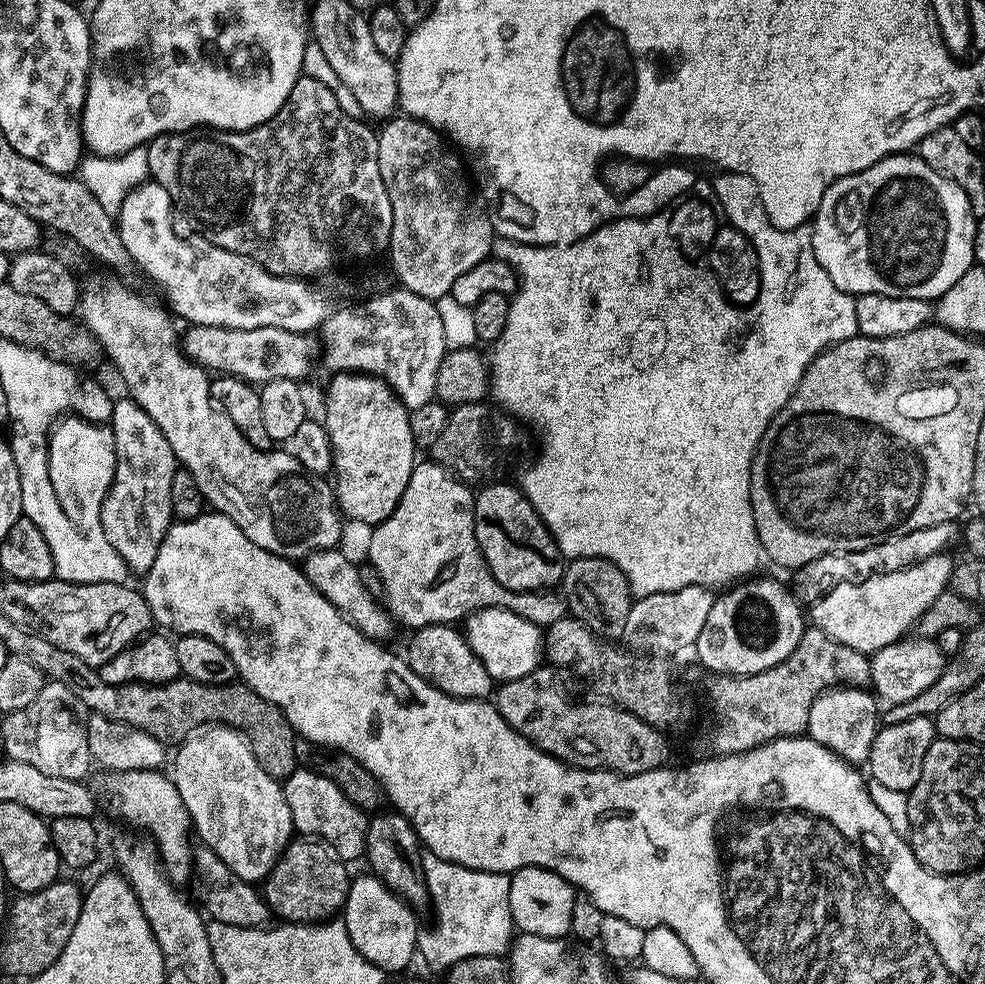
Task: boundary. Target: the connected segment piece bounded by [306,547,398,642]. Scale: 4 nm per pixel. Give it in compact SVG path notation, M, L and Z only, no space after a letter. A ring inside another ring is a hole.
M339 547L327 548L325 552L317 552L307 557L308 580L367 640L388 642L388 639L395 634L396 628L398 629L397 621L392 619L391 612L378 599L377 593L375 596L368 589L367 582L360 577L359 570L348 561L347 554L340 551Z

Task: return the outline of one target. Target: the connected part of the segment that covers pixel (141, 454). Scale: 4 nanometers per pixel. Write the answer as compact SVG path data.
M131 398L117 399L113 406L113 416L110 421L110 431L114 436L116 447L116 469L113 482L109 488L101 508L102 530L118 550L118 554L126 562L129 573L143 574L154 566L154 558L158 558L158 546L162 546L162 538L166 538L169 526L174 522L170 506L170 482L174 482L174 474L178 470L178 461L174 450L170 450L170 442L166 442L166 434L158 430L154 418L142 410Z

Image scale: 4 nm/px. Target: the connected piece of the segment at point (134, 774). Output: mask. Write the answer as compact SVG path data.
M158 770L126 771L123 773L111 773L108 779L110 779L108 782L108 792L111 804L118 809L119 816L128 823L140 826L150 832L148 834L156 841L157 851L160 854L162 864L167 860L193 860L194 848L193 845L190 846L192 827L189 812L186 810L181 794L178 793L177 787L174 786L169 775Z

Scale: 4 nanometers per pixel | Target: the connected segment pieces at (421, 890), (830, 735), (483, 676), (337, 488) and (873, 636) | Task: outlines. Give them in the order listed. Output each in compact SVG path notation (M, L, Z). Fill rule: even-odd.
M389 810L369 819L366 830L367 860L372 867L369 868L371 875L377 876L405 904L411 904L416 910L429 907L428 887L422 870L422 845L412 824L402 812Z
M837 686L829 688L810 706L810 722L807 735L822 746L829 748L853 766L867 761L870 746L878 731L877 697L864 688ZM877 720L877 724L876 724Z
M443 622L417 629L408 644L406 659L411 669L428 684L435 685L448 696L464 700L487 699L494 690L494 682L478 658L468 646L468 639L458 629Z
M338 372L331 377L328 389L324 392L324 416L322 423L332 444L332 467L334 479L334 499L339 511L345 517L357 520L360 524L375 526L381 524L398 506L410 474L418 463L418 449L414 434L411 433L410 409L385 380L379 376L369 376L366 372Z
M948 554L931 556L909 568L890 574L876 574L857 584L834 586L820 600L810 605L811 627L822 630L834 642L850 646L865 654L873 654L896 641L902 641L908 632L919 625L922 614L949 587L954 561Z

